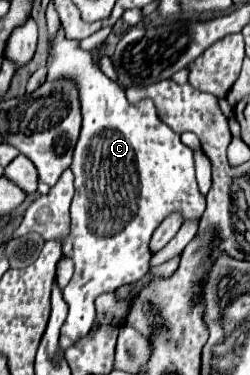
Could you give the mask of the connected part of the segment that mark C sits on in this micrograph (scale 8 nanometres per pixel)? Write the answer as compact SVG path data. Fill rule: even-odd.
M62 29L58 31L52 57L48 59L48 79L68 77L80 89L80 103L82 103L82 133L74 149L72 159L72 173L74 173L74 187L76 195L72 199L72 223L70 233L62 241L64 257L74 261L74 277L70 285L62 291L64 301L68 303L68 319L60 333L60 353L64 353L66 345L74 345L74 341L82 339L96 321L94 299L100 293L114 291L122 285L138 281L150 269L150 237L154 229L174 211L184 213L184 219L194 219L204 213L204 197L198 191L198 183L194 177L194 157L192 151L180 141L180 135L174 133L166 123L162 123L156 115L156 107L150 99L142 99L140 103L132 105L126 99L124 89L110 81L94 63L90 51L78 49L78 41L66 41L62 37Z

